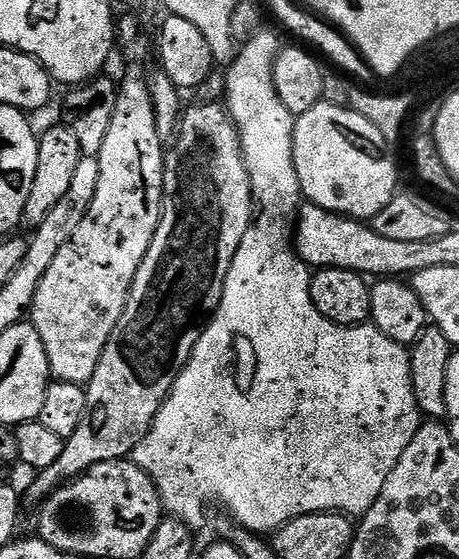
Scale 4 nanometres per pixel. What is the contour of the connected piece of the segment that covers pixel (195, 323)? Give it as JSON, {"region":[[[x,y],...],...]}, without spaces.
{"region":[[[203,102],[200,106],[191,106],[188,110],[186,107],[182,111],[177,133],[174,135],[173,141],[175,143],[172,146],[170,143],[163,159],[163,207],[161,208],[159,223],[157,224],[157,236],[153,236],[153,244],[149,244],[149,252],[145,256],[141,268],[137,268],[137,276],[131,285],[131,291],[127,297],[123,315],[117,324],[117,328],[113,328],[113,336],[109,340],[109,344],[105,344],[105,352],[101,352],[101,360],[97,364],[97,372],[93,372],[90,382],[85,387],[87,391],[85,416],[81,416],[81,424],[77,428],[77,432],[73,432],[73,436],[65,439],[61,457],[49,468],[38,471],[34,475],[35,479],[32,480],[27,494],[25,490],[26,501],[28,498],[29,501],[35,502],[34,504],[42,504],[60,486],[70,484],[75,479],[84,477],[89,468],[93,468],[97,464],[116,462],[119,458],[127,458],[134,455],[137,444],[141,444],[141,440],[145,440],[145,436],[151,431],[151,426],[155,422],[157,412],[162,408],[164,400],[171,395],[173,384],[177,380],[179,373],[185,368],[185,364],[189,360],[197,340],[201,340],[203,329],[215,317],[215,309],[221,304],[221,296],[225,288],[225,276],[229,276],[229,264],[233,264],[233,256],[237,256],[237,248],[241,244],[241,240],[245,240],[245,232],[251,227],[253,221],[251,181],[249,180],[249,172],[245,168],[243,153],[239,147],[239,129],[231,121],[231,115],[228,114],[226,105],[219,103],[218,106],[215,102]]]}

